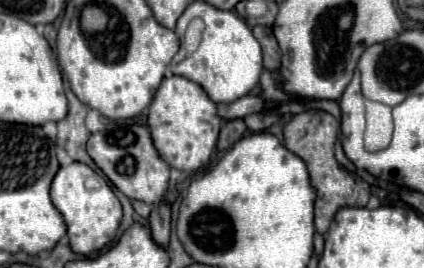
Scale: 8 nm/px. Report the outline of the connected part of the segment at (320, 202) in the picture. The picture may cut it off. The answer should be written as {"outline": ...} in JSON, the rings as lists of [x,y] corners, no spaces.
{"outline":[[[310,109],[304,113],[294,115],[286,125],[284,125],[284,143],[294,151],[298,157],[302,157],[308,167],[310,167],[310,179],[318,191],[316,207],[314,207],[314,221],[316,221],[316,231],[324,235],[330,227],[330,221],[334,213],[340,207],[364,207],[370,199],[370,189],[368,183],[346,171],[336,159],[334,159],[334,143],[338,135],[338,121],[320,109]]]}

